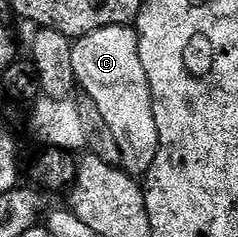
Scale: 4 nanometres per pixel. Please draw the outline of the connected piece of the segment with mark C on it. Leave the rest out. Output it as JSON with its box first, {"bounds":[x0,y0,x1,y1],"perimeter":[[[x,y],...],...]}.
{"bounds":[72,26,158,177],"perimeter":[[[135,26],[107,27],[98,29],[72,44],[72,60],[74,61],[74,77],[77,88],[89,95],[102,112],[102,118],[109,123],[114,137],[118,140],[118,149],[122,149],[120,167],[133,177],[147,176],[154,165],[154,157],[158,153],[158,125],[154,121],[154,105],[150,97],[150,85],[146,81],[146,69],[142,69],[142,57],[138,49],[139,37]]]}

